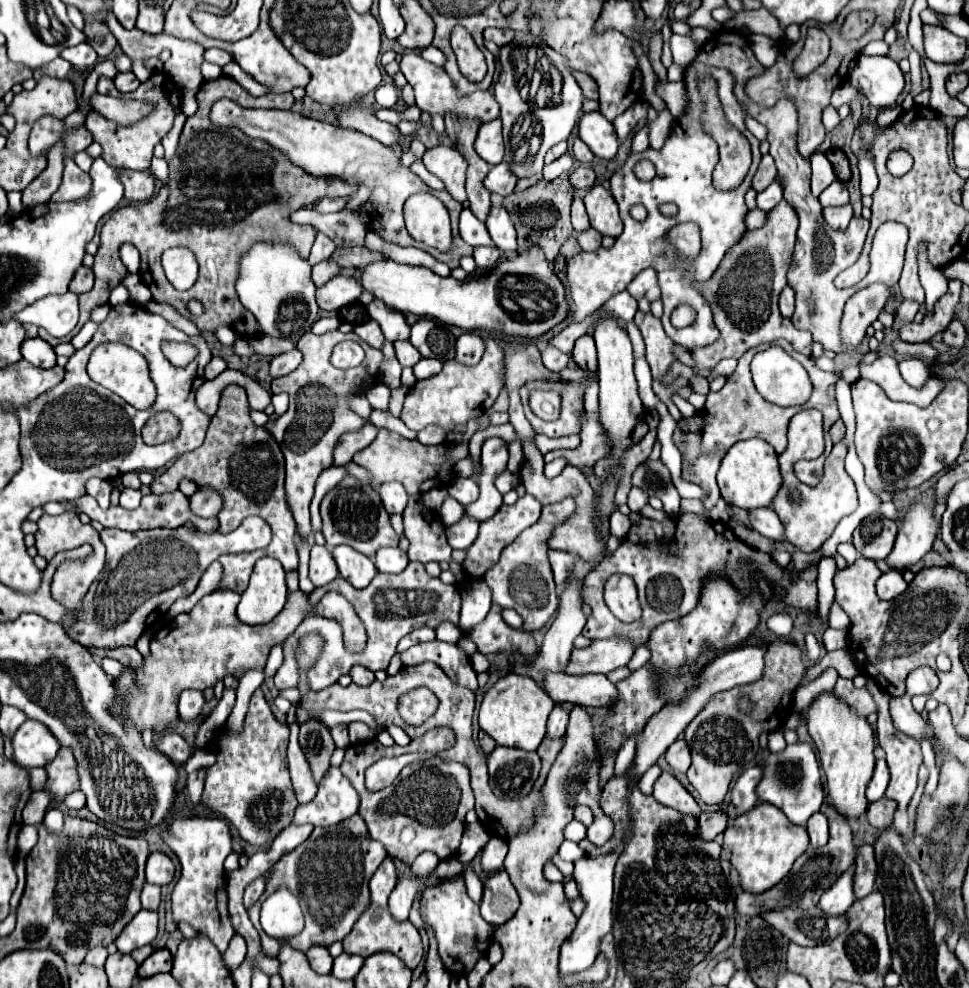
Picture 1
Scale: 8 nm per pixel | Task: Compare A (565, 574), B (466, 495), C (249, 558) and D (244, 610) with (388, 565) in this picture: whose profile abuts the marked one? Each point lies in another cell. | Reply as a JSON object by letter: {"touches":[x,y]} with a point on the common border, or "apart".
{"A":"apart","B":"apart","C":"apart","D":"apart"}

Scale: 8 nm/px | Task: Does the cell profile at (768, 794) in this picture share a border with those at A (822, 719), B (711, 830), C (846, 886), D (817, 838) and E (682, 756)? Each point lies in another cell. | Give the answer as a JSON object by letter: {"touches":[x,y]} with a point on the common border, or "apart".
{"A":{"touches":[820,765]},"B":"apart","C":"apart","D":{"touches":[811,816]},"E":"apart"}

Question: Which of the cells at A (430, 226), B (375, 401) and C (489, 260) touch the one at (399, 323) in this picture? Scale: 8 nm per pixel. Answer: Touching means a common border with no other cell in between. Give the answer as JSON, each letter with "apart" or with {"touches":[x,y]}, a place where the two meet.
{"A":"apart","B":"apart","C":"apart"}

